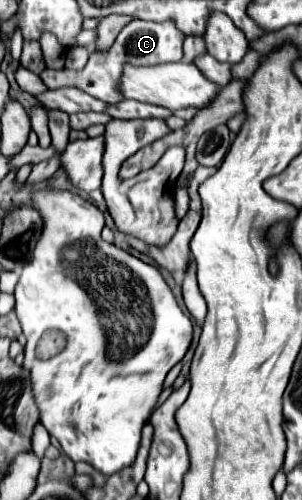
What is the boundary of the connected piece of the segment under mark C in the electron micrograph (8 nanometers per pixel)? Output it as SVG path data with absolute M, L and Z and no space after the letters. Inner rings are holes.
M134 19L120 31L120 35L116 37L116 41L112 43L110 49L90 53L90 59L88 59L88 63L82 71L76 73L76 71L70 71L70 69L58 69L58 71L56 69L44 69L40 73L40 79L44 81L44 85L48 89L78 87L78 89L86 91L88 95L92 95L100 101L106 101L108 105L116 105L116 103L122 101L120 77L122 77L124 65L144 67L144 65L182 61L182 41L184 41L184 35L176 29L176 25L172 21L152 23L152 21Z

